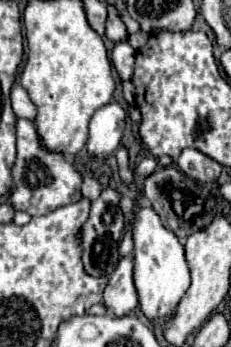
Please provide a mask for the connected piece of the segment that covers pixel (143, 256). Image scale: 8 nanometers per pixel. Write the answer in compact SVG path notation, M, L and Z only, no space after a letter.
M142 208L136 214L132 230L134 230L134 284L140 298L140 310L150 322L170 318L176 306L180 304L180 298L186 294L190 286L190 270L184 258L184 246L180 244L176 234L162 226L158 214L152 208Z

